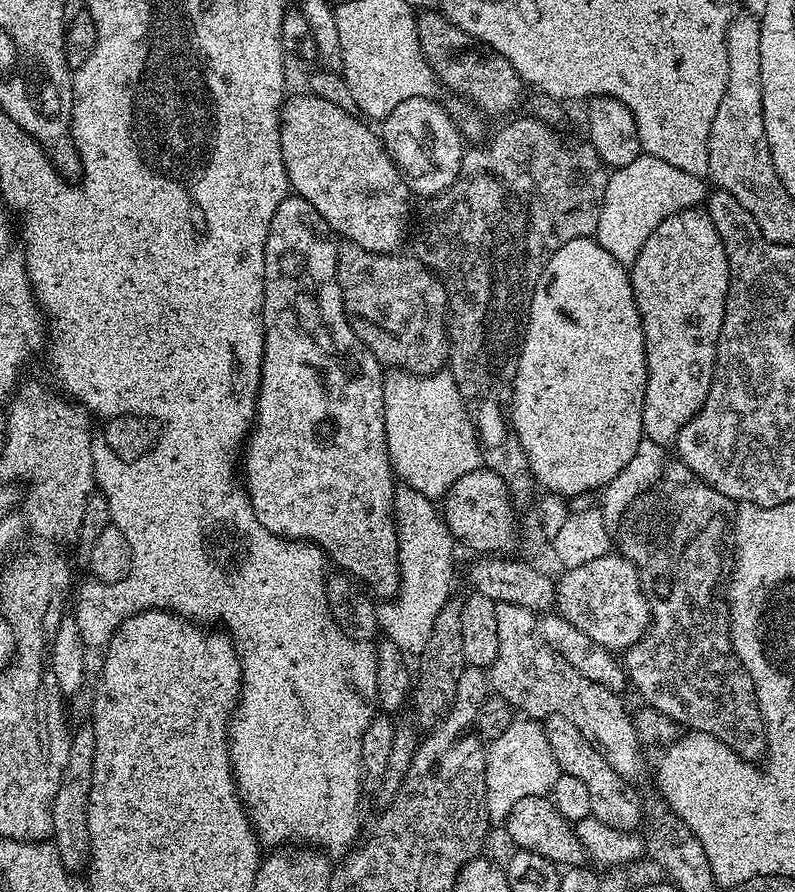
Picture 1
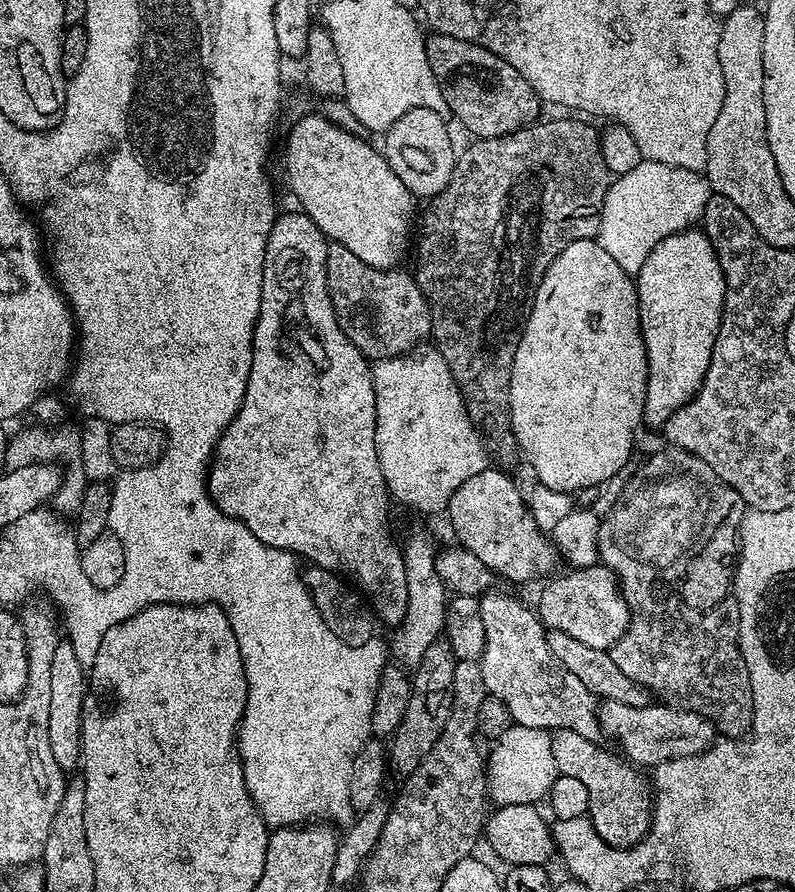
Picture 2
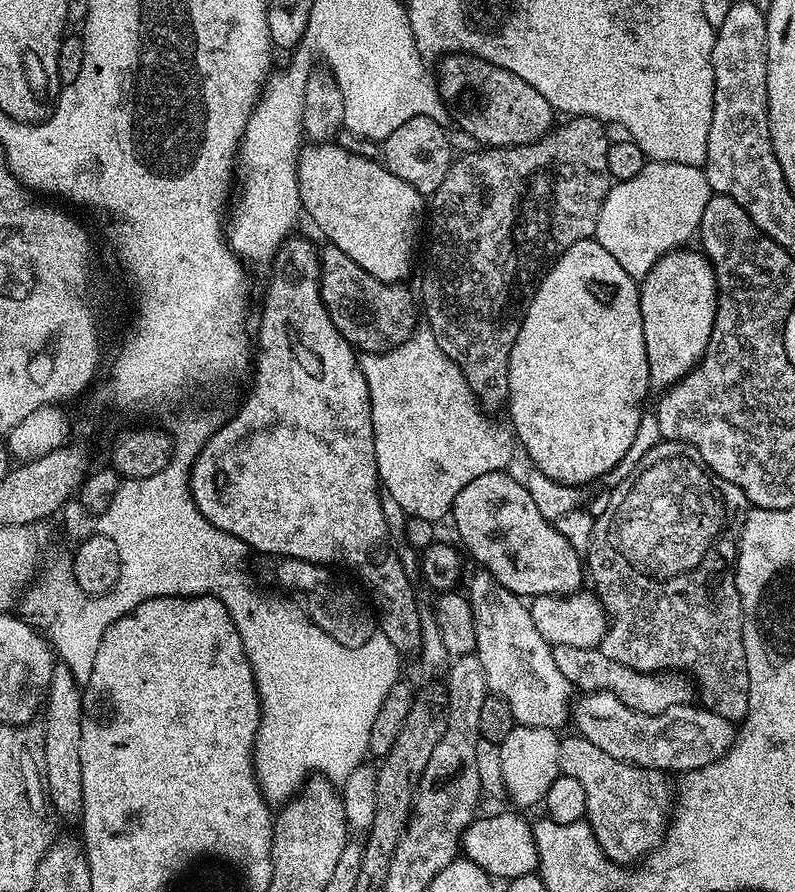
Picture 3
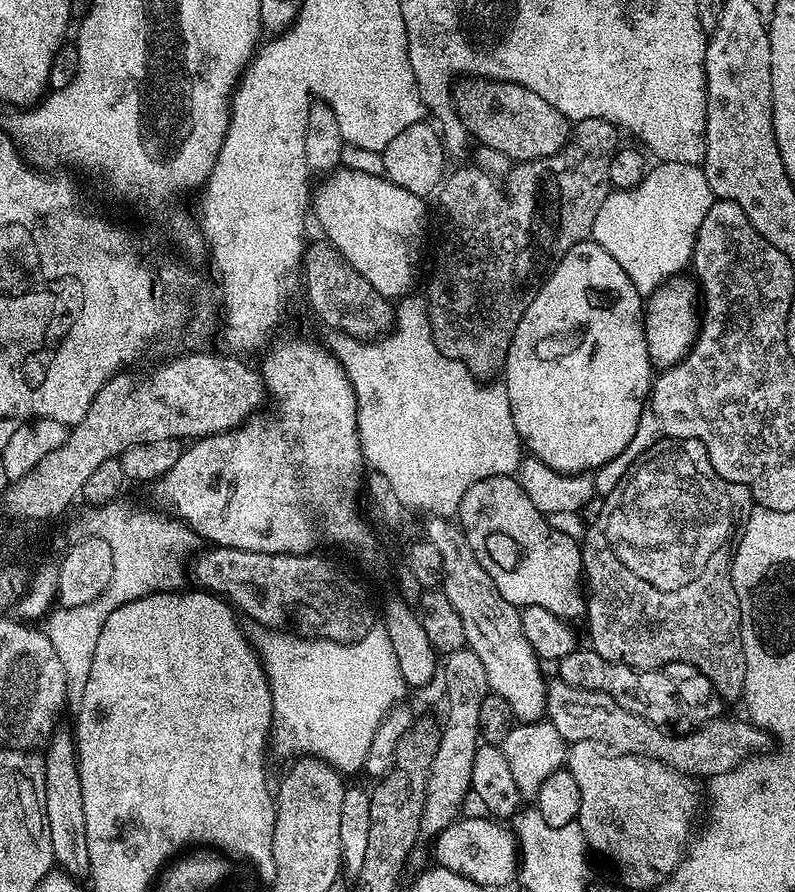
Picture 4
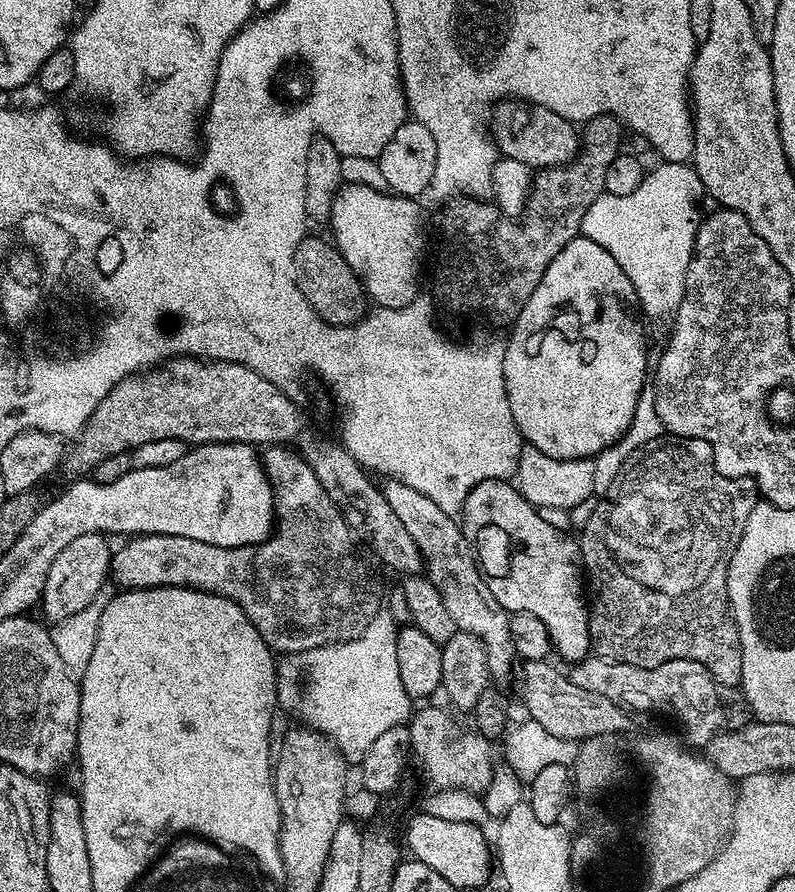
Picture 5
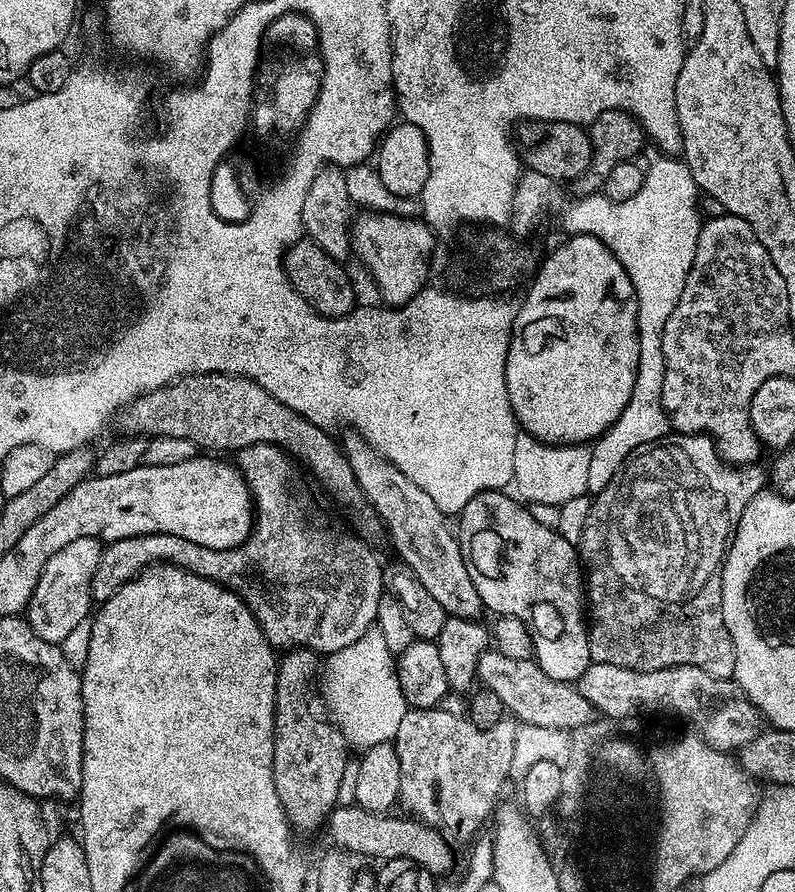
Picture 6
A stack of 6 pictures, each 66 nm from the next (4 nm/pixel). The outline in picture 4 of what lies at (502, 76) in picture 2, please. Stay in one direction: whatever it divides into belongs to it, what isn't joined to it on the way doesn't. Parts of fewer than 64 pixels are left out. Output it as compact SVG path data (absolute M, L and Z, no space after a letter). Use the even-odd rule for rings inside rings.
M460 78L453 83L450 89L450 103L456 109L456 115L463 121L468 129L469 137L481 140L492 152L501 152L509 156L512 162L525 160L537 160L546 158L550 154L558 154L568 145L572 134L573 125L546 98L538 98L534 90L526 90L526 86L518 86L510 82L493 80L491 82L483 78Z

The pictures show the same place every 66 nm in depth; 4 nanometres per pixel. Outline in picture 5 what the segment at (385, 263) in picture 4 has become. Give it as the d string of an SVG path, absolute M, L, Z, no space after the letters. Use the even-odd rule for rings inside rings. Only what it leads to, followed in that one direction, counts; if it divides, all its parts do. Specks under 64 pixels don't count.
M349 183L332 203L331 239L377 308L401 308L418 295L416 279L424 268L424 212L416 204L407 196Z

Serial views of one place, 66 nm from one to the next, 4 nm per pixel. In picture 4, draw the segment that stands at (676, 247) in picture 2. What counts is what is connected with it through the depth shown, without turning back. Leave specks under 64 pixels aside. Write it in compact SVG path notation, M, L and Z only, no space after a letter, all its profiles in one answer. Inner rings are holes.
M691 275L672 276L647 297L644 306L644 333L653 369L663 370L679 362L692 349L697 331L698 284Z

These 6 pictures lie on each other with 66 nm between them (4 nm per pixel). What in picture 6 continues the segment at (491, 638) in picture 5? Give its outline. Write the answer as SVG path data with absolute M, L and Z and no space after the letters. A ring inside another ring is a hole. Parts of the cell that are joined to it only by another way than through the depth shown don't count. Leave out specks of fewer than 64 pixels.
M352 438L352 441L346 444L346 455L354 470L354 478L361 490L364 491L365 501L370 505L373 513L380 517L386 529L387 539L389 541L392 539L397 554L408 563L405 564L407 571L413 572L418 578L418 582L422 582L422 586L426 586L426 590L430 590L430 595L444 607L444 611L448 613L449 617L476 618L476 615L482 612L480 595L470 578L468 566L464 563L464 555L460 549L457 533L453 529L452 532L448 529L449 521L444 513L438 510L438 506L434 506L434 498L430 498L430 494L426 494L426 490L414 486L414 482L410 478L406 478L406 474L402 474L402 470L398 470L398 466L385 460L379 452L369 448L359 438Z

